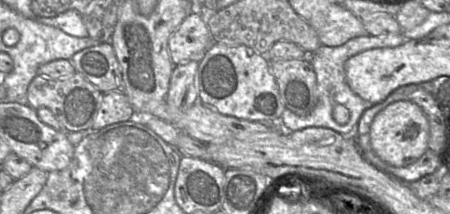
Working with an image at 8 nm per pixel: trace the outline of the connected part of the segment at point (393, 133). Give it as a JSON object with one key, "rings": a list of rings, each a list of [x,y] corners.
{"rings":[[[408,100],[396,101],[380,111],[370,127],[370,146],[385,163],[405,167],[418,160],[427,150],[430,137],[429,121],[422,109]]]}

